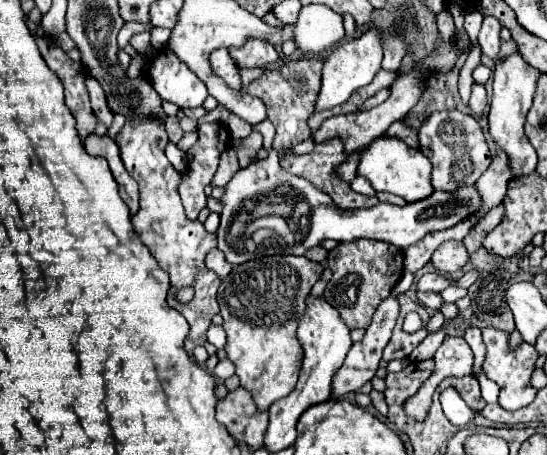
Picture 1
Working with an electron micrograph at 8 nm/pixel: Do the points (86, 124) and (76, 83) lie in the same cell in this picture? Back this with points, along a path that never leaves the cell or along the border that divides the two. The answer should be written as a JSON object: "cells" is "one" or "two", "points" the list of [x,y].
{"cells":"one","points":[[80,103]]}

